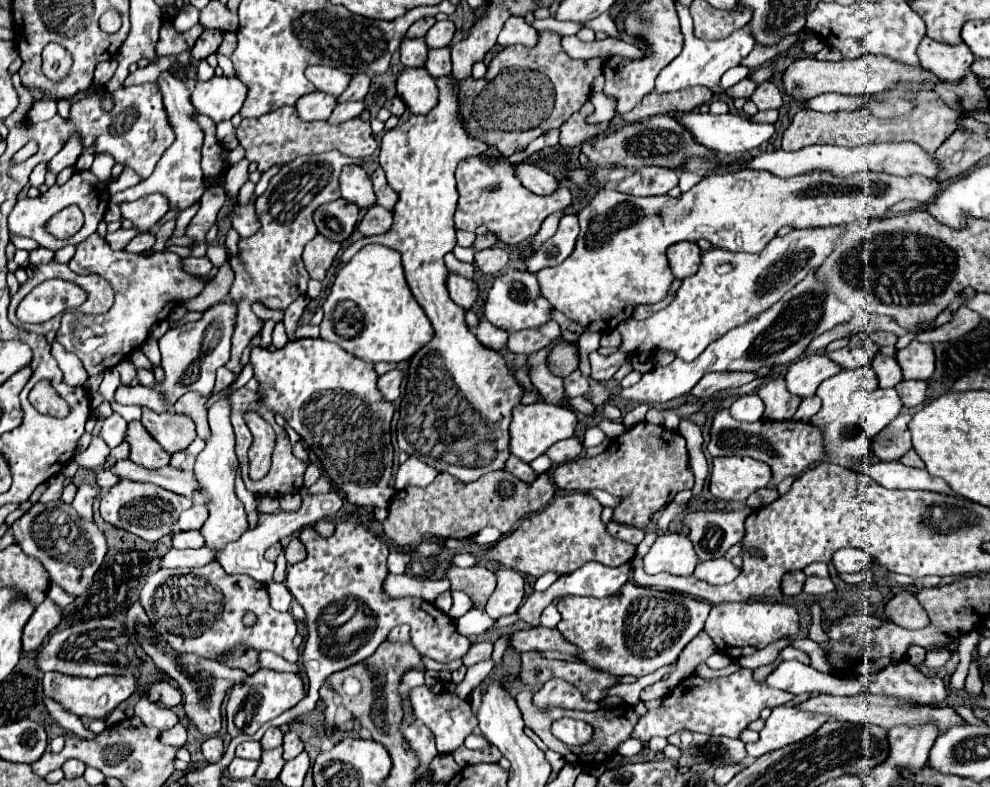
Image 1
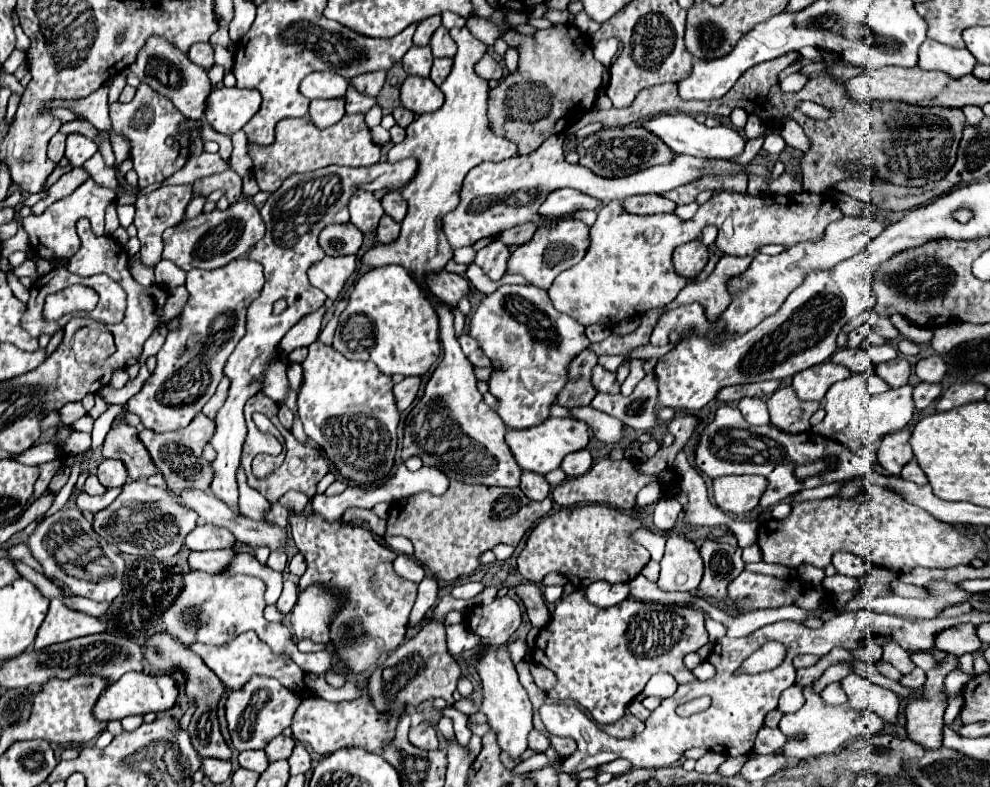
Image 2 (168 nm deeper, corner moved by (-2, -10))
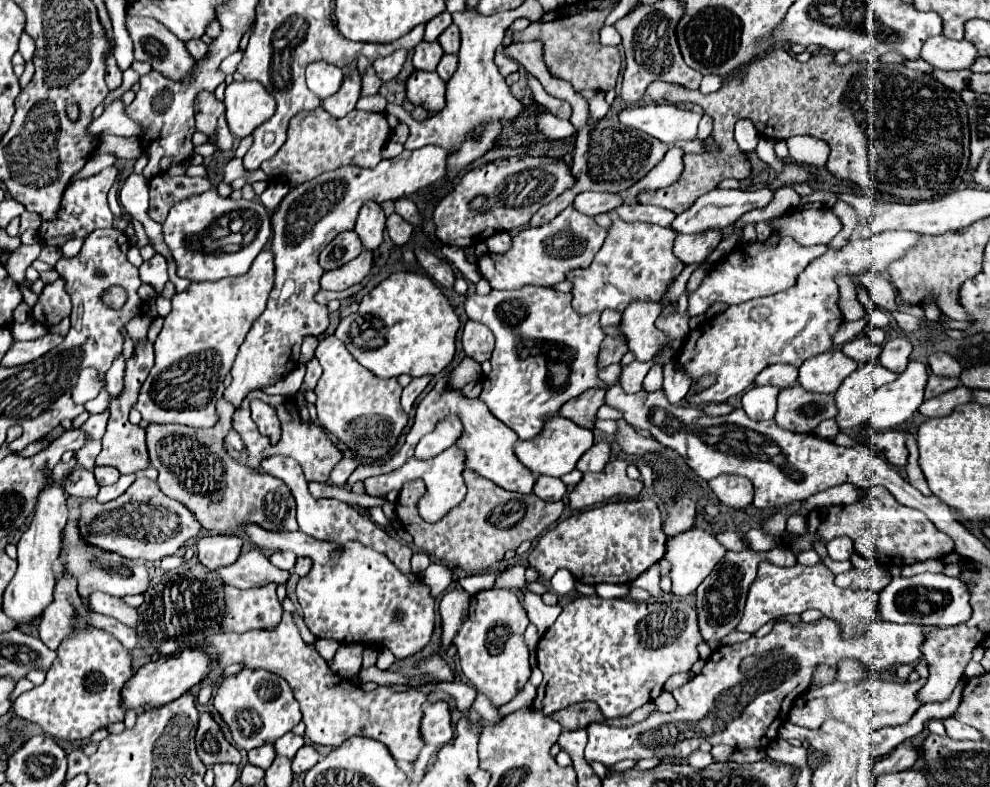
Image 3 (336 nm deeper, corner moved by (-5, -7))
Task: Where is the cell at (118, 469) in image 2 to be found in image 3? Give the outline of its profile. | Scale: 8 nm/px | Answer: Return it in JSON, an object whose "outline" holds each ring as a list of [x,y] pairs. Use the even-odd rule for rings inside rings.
{"outline":[[[96,467],[96,469],[94,469],[94,475],[96,475],[96,483],[98,483],[100,487],[104,487],[104,485],[114,485],[114,483],[118,481],[118,477],[120,477],[120,473],[118,473],[114,467]]]}

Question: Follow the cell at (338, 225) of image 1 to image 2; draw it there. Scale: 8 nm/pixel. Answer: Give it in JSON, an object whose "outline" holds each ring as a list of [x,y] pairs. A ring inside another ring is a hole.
{"outline":[[[351,222],[347,224],[329,224],[319,236],[319,244],[327,256],[347,256],[357,254],[363,242],[363,232],[357,230]]]}

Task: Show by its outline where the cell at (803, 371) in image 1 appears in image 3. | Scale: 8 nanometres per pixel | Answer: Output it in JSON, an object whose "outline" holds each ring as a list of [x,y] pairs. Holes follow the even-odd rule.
{"outline":[[[834,349],[806,359],[806,363],[800,367],[798,383],[812,393],[834,393],[856,369],[856,361],[846,357],[840,349]]]}

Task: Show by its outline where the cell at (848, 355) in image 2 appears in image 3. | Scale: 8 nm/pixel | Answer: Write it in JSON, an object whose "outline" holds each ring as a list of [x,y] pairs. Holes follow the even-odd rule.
{"outline":[[[862,335],[862,337],[856,337],[854,341],[846,343],[842,347],[842,351],[844,351],[844,355],[848,355],[850,359],[854,359],[856,363],[862,365],[862,363],[878,359],[878,355],[880,355],[882,349],[868,335]]]}

